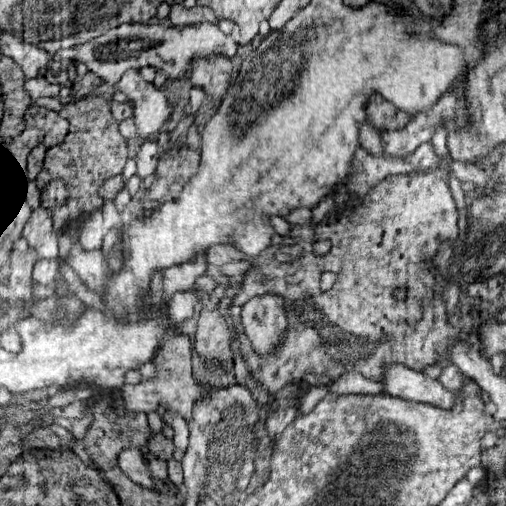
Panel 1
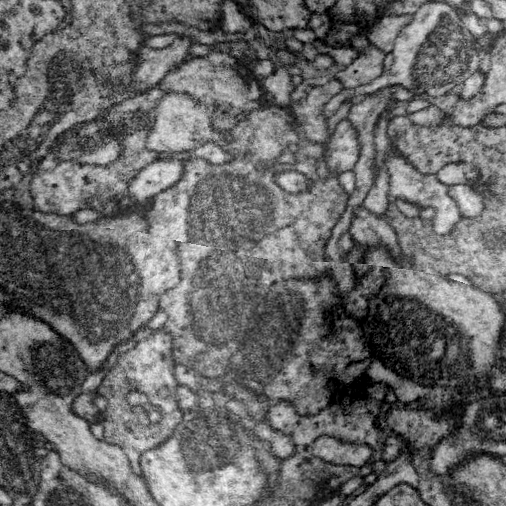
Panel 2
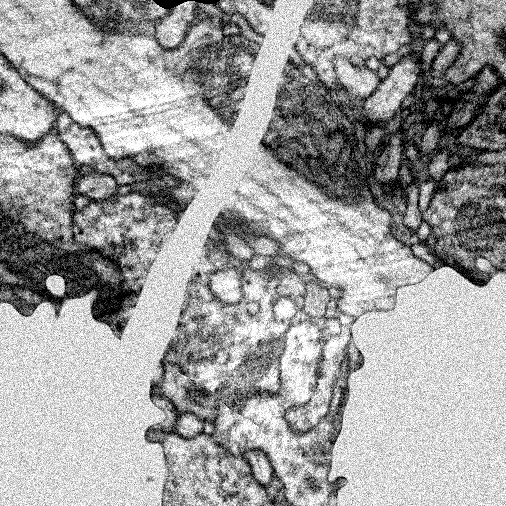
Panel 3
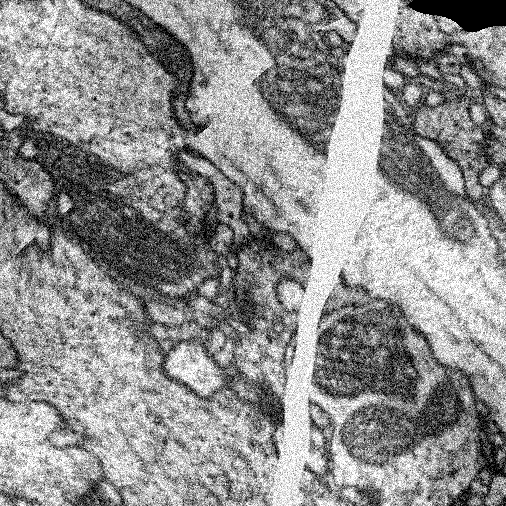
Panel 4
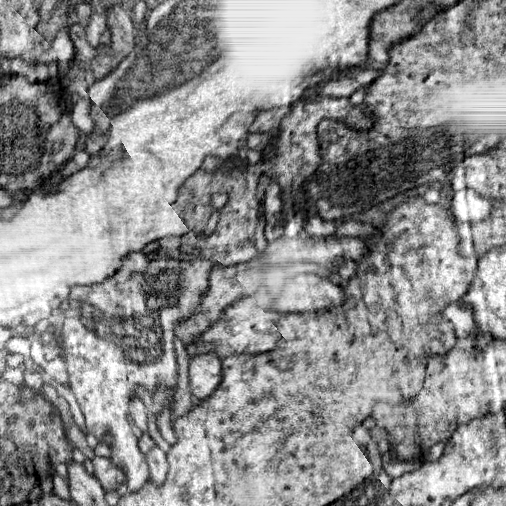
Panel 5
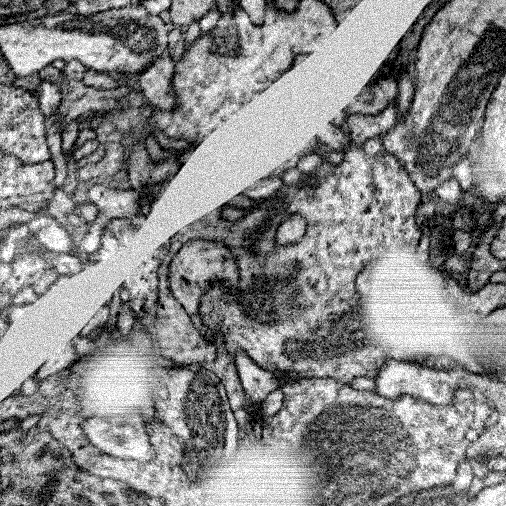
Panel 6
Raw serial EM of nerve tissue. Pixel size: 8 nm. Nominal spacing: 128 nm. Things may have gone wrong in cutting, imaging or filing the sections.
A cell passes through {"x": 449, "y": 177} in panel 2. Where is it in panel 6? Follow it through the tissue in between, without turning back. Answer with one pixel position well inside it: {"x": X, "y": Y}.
{"x": 253, "y": 0}

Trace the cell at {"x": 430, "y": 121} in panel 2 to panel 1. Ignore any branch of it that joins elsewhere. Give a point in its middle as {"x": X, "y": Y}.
{"x": 288, "y": 6}

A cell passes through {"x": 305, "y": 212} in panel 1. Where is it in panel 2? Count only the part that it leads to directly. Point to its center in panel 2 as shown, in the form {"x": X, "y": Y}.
{"x": 308, "y": 114}

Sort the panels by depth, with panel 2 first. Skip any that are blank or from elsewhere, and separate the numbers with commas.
2, 6, 1, 3, 5, 4

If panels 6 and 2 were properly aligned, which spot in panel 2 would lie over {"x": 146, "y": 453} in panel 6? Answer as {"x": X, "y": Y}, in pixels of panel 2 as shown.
{"x": 38, "y": 92}

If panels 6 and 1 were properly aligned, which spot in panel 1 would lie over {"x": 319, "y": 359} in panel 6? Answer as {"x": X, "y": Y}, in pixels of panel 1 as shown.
{"x": 355, "y": 359}

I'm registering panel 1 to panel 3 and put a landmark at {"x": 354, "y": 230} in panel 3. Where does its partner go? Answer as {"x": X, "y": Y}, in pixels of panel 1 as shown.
{"x": 205, "y": 191}

